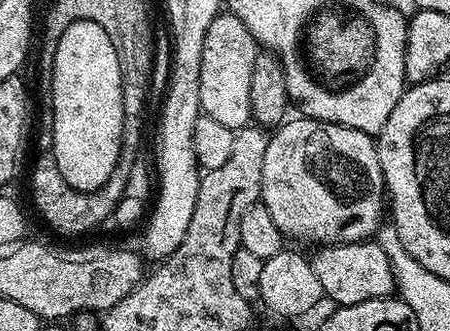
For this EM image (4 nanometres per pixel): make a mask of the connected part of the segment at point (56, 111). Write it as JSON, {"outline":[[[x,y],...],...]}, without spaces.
{"outline":[[[74,21],[61,28],[56,50],[50,56],[50,78],[52,77],[52,121],[50,120],[50,140],[52,158],[56,161],[62,179],[80,193],[92,193],[100,189],[110,179],[120,158],[122,147],[122,123],[124,104],[122,103],[122,71],[118,63],[118,51],[110,43],[110,35],[93,21]]]}

